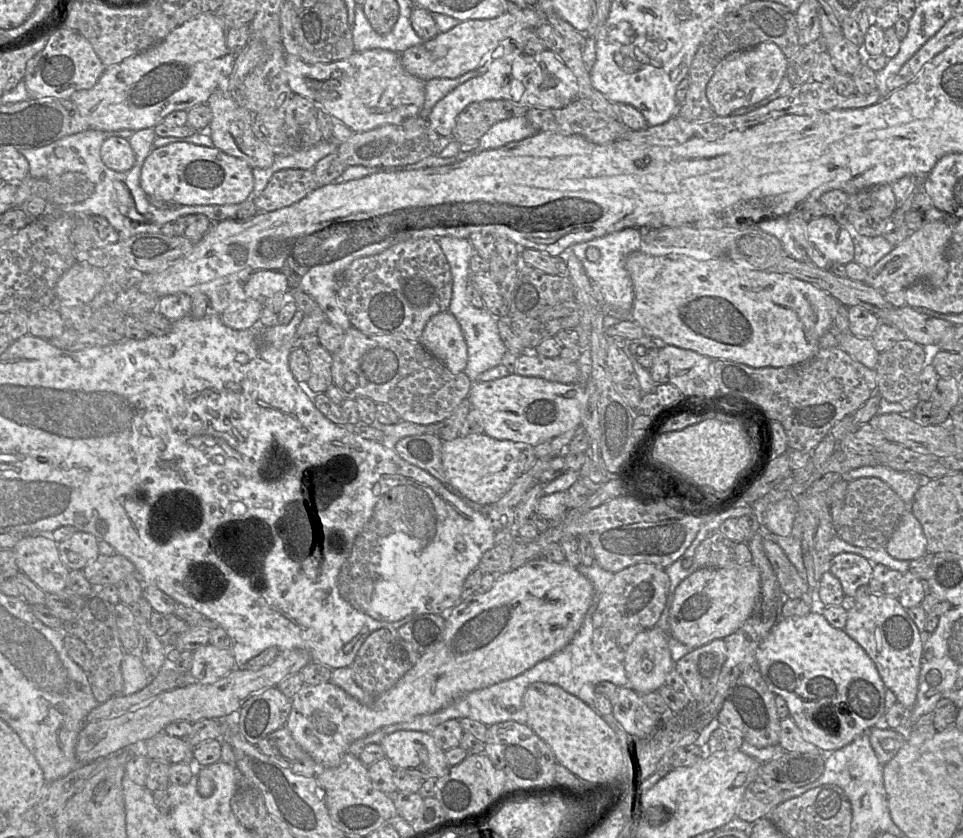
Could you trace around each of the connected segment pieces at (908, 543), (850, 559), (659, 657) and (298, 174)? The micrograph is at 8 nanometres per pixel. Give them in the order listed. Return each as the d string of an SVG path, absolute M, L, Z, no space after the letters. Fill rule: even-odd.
M910 508L901 517L885 549L893 558L905 561L915 560L929 553L923 528Z
M840 553L832 558L830 572L840 581L844 594L854 596L859 587L869 583L873 567L860 555Z
M659 627L636 635L625 652L623 666L628 685L639 694L657 691L674 668L667 637Z
M283 169L271 176L266 187L253 201L261 211L274 211L300 201L318 186L312 169Z

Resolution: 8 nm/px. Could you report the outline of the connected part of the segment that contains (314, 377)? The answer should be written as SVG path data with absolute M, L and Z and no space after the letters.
M322 346L308 352L310 359L310 376L303 385L303 390L316 394L325 393L333 385L332 362L333 355Z

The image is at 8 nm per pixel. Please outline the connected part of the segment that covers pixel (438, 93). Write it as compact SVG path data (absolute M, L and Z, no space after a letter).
M486 62L483 66L479 66L477 69L469 71L456 78L433 78L426 81L425 103L420 116L426 117L432 107L457 86L463 84L471 78L484 74L487 70L489 70L491 63L492 62Z

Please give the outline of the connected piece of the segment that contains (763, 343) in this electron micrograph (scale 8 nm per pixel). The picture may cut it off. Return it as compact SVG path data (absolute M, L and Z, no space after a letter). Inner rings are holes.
M636 251L626 258L633 287L634 302L631 318L647 331L647 334L661 344L676 346L695 351L710 358L720 358L740 362L754 368L784 367L805 362L813 357L819 349L819 341L825 332L831 330L832 321L837 307L841 304L833 296L816 285L779 272L755 271L740 266L728 258L711 258L706 260L693 259L681 254L650 255Z

